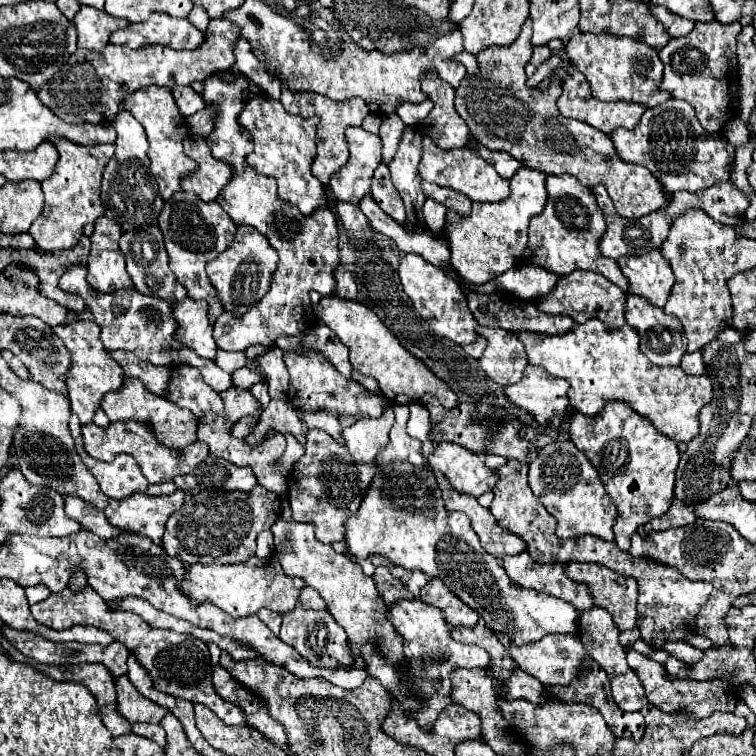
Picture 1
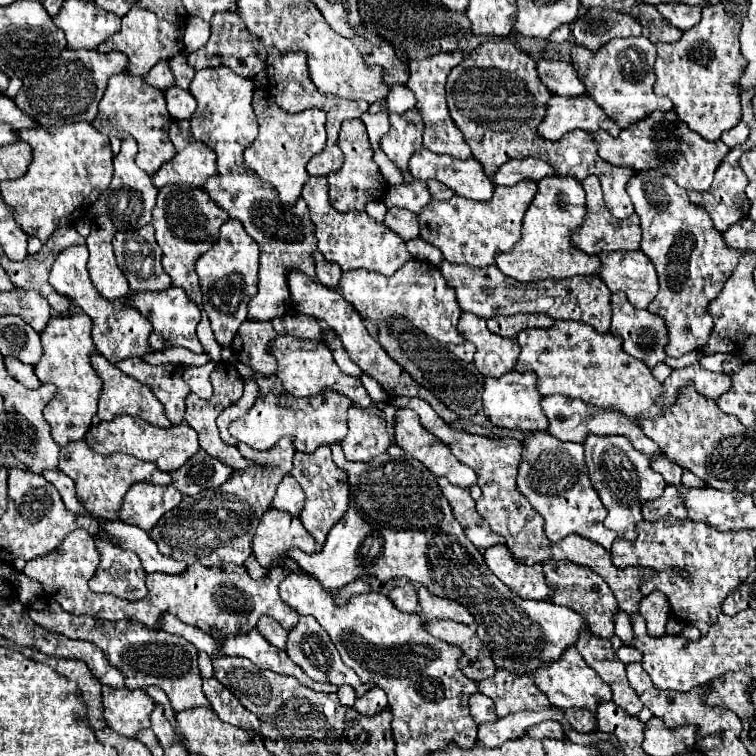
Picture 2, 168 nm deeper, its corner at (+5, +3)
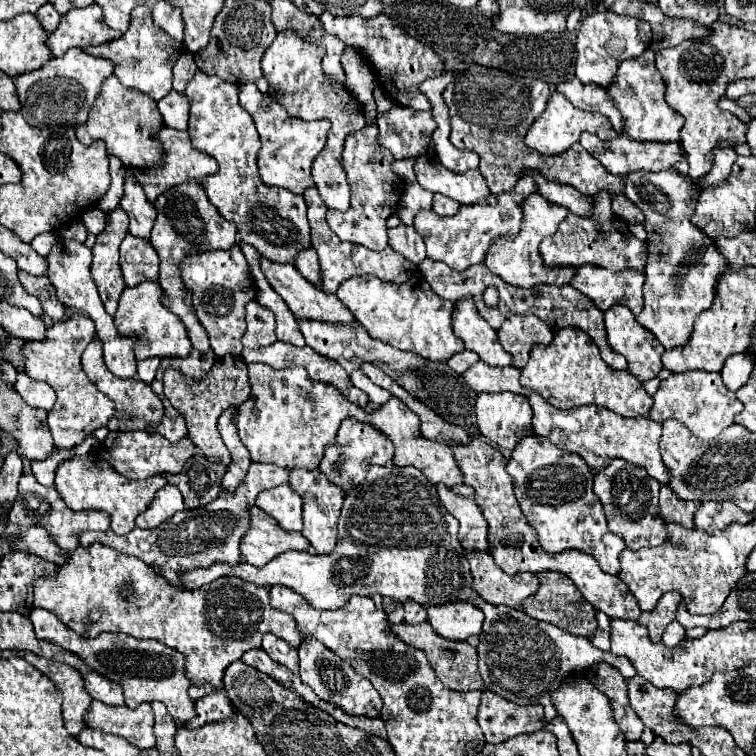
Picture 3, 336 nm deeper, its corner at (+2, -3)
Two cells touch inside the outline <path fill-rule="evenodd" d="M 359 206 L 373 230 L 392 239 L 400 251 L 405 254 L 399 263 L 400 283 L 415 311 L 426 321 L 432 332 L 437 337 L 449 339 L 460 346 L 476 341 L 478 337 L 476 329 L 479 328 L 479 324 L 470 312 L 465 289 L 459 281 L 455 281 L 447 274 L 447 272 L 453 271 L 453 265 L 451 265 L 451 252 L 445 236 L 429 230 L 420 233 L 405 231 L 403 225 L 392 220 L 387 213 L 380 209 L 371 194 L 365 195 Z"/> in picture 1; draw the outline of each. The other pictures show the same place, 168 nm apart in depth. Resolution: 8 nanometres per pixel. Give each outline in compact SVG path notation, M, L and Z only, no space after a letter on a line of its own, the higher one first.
M371 194L365 195L359 206L362 213L368 218L373 230L392 239L402 253L421 255L428 263L437 266L437 269L443 269L447 272L453 271L450 248L442 233L433 233L429 230L420 233L405 231L403 225L392 220L387 213L380 209Z
M409 253L403 255L399 263L399 280L415 311L437 337L449 339L460 346L476 341L479 324L470 312L465 289L459 281L448 276L447 271L437 269L437 266L428 263L421 255Z

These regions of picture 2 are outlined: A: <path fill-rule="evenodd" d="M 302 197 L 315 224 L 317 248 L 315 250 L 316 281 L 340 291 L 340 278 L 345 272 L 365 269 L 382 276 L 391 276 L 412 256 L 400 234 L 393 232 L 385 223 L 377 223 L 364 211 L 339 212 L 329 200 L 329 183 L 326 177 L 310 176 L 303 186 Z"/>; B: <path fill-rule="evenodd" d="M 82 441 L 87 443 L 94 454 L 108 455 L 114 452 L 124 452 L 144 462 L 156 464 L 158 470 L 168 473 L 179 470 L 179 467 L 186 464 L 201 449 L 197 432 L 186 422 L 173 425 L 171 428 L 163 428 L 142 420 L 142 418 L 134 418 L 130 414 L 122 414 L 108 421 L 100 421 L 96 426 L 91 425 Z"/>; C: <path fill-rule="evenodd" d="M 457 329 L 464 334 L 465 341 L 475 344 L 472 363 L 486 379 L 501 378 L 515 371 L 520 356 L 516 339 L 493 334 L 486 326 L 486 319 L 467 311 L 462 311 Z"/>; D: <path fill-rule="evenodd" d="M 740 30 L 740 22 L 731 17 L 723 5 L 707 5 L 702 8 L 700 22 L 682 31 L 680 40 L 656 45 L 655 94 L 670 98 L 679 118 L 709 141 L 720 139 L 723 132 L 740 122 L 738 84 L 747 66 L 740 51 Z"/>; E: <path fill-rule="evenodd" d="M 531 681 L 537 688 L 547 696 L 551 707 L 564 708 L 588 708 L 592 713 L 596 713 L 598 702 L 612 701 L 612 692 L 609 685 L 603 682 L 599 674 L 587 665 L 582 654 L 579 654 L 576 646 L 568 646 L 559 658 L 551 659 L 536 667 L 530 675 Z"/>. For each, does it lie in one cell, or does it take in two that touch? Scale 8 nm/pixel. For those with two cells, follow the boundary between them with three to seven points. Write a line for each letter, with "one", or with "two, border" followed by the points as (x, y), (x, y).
A: two, border (317, 251), (328, 261), (334, 261), (344, 272)
B: one
C: one
D: one
E: one

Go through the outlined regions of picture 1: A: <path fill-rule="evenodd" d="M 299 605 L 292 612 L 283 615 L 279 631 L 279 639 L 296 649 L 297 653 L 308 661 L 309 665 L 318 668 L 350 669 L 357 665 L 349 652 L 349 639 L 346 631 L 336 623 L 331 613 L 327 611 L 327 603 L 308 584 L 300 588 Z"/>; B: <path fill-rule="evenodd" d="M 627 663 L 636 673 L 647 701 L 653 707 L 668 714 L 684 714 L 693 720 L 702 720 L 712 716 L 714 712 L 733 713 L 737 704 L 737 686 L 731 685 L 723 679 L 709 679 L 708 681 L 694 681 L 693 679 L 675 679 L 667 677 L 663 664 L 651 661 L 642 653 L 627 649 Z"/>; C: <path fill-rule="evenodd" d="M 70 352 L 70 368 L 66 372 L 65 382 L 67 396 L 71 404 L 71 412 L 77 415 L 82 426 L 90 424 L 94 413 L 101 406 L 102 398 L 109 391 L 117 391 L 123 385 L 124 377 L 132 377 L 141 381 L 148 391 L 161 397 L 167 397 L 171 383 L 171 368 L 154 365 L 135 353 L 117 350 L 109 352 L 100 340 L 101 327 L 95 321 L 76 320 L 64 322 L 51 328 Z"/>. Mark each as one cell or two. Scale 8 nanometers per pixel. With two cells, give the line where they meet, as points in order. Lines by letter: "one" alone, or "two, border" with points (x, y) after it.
A: two, border (299, 603), (305, 608), (326, 609)
B: one
C: two, border (109, 352), (118, 364), (125, 375)

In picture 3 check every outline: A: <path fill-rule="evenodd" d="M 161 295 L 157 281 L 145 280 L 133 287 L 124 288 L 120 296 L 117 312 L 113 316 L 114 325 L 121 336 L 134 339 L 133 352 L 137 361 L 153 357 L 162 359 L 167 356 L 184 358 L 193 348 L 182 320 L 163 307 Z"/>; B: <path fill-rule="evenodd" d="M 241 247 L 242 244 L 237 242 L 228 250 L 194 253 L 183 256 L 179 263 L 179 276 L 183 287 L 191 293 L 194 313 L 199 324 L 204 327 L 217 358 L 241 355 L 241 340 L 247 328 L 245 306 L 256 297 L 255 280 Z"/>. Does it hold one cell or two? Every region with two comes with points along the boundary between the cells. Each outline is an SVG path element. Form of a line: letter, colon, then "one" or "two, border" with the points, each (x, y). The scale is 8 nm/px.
A: one
B: one

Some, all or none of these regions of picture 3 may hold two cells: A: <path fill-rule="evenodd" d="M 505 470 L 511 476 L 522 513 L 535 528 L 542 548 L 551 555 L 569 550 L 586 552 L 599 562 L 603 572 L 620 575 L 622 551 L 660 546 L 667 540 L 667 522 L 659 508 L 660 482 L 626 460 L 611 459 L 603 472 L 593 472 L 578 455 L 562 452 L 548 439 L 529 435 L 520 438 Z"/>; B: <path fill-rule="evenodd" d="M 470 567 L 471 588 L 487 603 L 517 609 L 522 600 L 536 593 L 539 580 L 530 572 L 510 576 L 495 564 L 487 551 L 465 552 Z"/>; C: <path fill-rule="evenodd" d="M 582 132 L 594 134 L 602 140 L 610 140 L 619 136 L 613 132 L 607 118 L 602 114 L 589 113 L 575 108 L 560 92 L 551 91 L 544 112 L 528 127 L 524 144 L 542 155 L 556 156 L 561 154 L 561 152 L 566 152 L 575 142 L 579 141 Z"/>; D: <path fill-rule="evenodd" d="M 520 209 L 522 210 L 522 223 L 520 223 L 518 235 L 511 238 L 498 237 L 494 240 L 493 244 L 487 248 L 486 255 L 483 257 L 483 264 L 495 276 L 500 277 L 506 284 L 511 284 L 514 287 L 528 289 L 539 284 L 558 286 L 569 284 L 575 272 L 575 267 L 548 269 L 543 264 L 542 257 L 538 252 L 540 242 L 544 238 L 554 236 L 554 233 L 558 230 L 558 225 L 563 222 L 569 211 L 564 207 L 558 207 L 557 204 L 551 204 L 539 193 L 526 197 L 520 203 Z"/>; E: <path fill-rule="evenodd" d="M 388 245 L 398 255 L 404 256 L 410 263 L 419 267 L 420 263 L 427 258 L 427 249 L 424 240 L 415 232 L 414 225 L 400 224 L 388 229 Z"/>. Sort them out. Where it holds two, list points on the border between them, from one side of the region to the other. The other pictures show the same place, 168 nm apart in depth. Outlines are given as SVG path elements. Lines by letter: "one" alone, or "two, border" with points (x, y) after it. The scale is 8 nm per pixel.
A: two, border (594, 472), (592, 491), (602, 506), (606, 525), (611, 531), (622, 538), (627, 548)
B: one
C: one
D: one
E: one

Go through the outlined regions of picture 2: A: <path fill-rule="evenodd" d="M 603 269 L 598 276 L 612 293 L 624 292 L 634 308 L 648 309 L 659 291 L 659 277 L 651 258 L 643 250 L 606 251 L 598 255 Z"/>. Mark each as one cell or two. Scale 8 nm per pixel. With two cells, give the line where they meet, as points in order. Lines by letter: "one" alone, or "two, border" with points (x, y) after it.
A: one

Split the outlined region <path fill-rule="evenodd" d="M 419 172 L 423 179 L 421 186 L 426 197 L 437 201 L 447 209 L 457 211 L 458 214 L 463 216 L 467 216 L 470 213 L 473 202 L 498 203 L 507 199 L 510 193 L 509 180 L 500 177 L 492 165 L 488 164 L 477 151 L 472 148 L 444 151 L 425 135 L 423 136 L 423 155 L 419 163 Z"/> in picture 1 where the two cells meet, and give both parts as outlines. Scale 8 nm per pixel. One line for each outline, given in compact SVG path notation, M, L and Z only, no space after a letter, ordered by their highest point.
M425 135L419 172L423 180L460 192L473 202L498 203L507 199L510 193L509 180L500 177L492 165L488 164L477 151L472 148L444 151Z
M426 180L421 181L421 186L427 198L437 201L447 209L457 211L460 215L467 216L470 213L473 201L469 201L462 193Z

